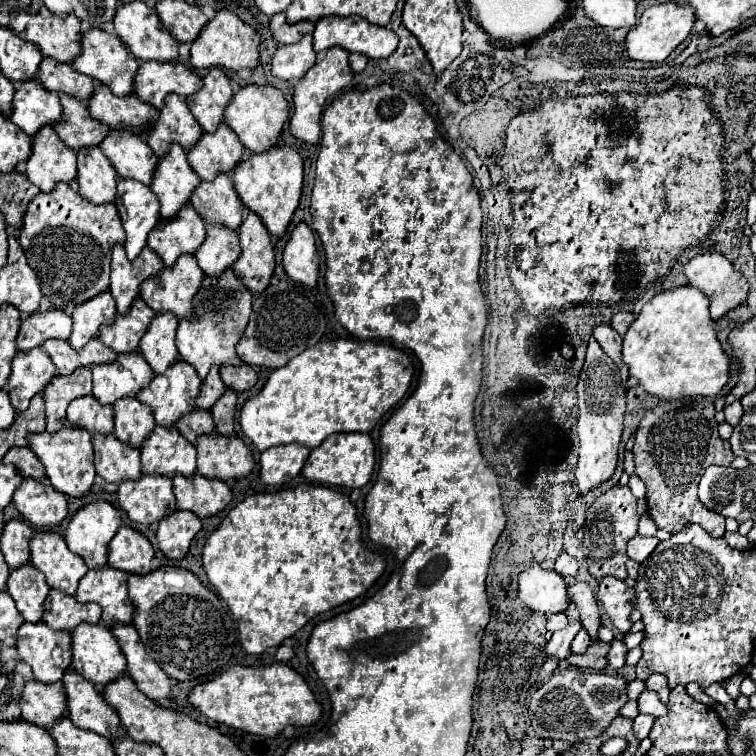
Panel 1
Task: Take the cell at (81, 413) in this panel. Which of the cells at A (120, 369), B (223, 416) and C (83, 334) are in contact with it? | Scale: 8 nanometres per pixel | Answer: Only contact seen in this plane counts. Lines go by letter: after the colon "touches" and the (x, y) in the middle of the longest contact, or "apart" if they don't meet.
A: touches (100, 402)
B: apart
C: apart

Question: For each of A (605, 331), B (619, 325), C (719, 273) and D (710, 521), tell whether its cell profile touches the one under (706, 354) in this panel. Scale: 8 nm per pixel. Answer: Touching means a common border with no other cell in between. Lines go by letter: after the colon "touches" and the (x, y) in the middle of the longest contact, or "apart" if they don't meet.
A: touches (621, 356)
B: touches (629, 326)
C: touches (707, 295)
D: touches (687, 398)

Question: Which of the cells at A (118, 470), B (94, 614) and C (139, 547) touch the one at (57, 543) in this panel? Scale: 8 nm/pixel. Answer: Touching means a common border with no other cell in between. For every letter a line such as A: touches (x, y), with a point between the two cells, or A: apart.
A: apart
B: touches (62, 592)
C: apart

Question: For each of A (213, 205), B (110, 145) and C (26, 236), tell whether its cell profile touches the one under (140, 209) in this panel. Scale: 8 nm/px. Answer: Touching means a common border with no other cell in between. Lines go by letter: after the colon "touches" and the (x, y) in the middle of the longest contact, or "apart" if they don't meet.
A: apart
B: touches (135, 180)
C: touches (121, 221)

